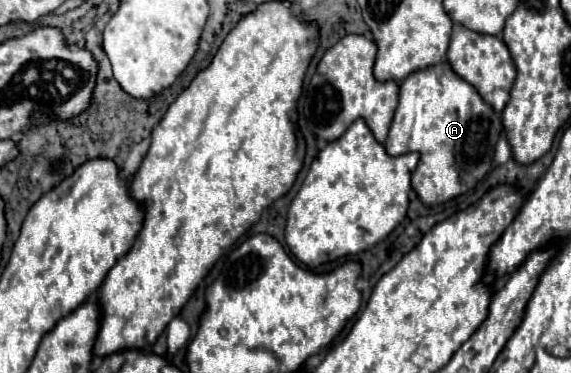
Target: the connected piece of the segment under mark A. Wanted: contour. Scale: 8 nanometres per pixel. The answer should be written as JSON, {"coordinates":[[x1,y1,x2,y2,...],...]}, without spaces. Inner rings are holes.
{"coordinates":[[444,61,414,71,400,83,400,103,396,107,394,121,384,147,390,155,402,155,410,151,420,153,420,163,412,175,412,187,424,205,436,205,466,193,490,171,494,145,500,133,502,133,502,119,498,117,498,113,480,97,476,87,458,77,452,71,450,63]]}

